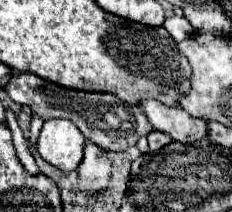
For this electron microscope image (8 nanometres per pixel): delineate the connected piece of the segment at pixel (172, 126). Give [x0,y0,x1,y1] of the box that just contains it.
[139,100,207,142]

